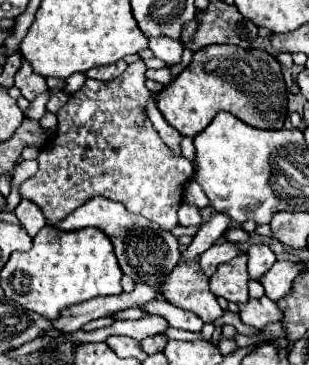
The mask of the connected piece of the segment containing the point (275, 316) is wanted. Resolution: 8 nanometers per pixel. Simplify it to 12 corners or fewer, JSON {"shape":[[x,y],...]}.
{"shape":[[266,296],[238,306],[240,320],[252,328],[282,322],[276,302]]}

